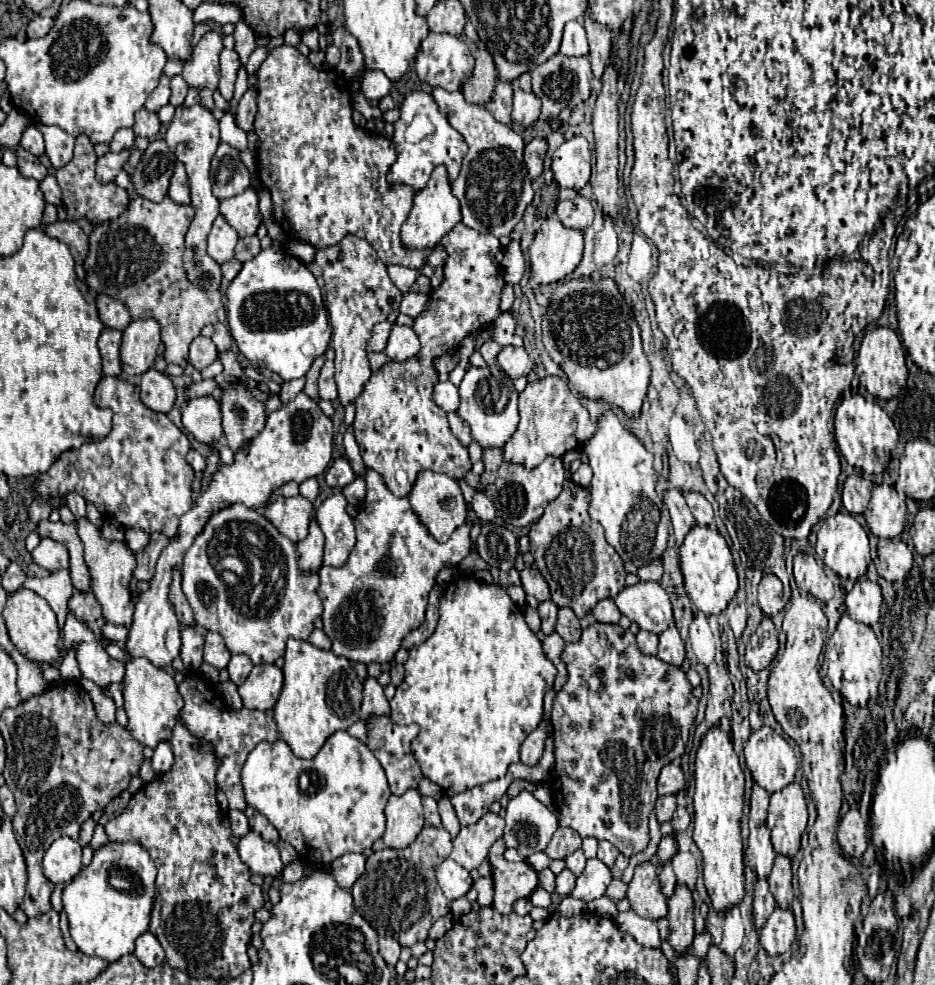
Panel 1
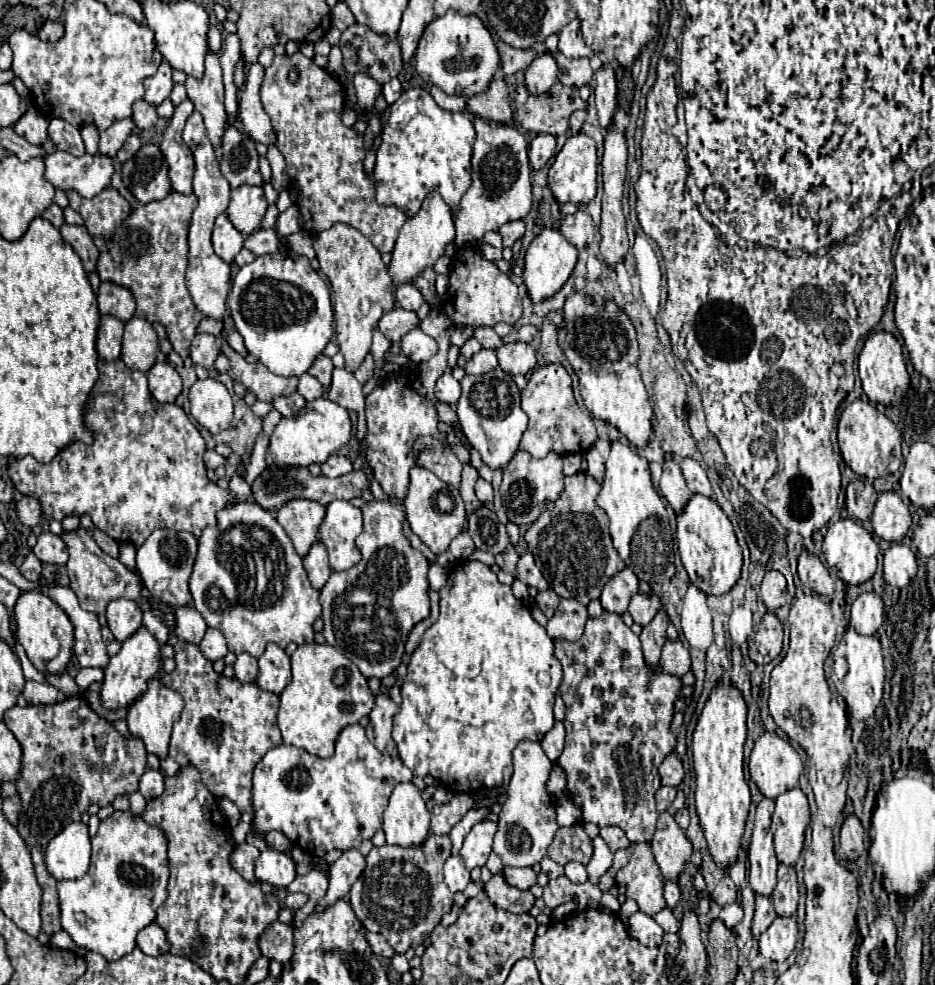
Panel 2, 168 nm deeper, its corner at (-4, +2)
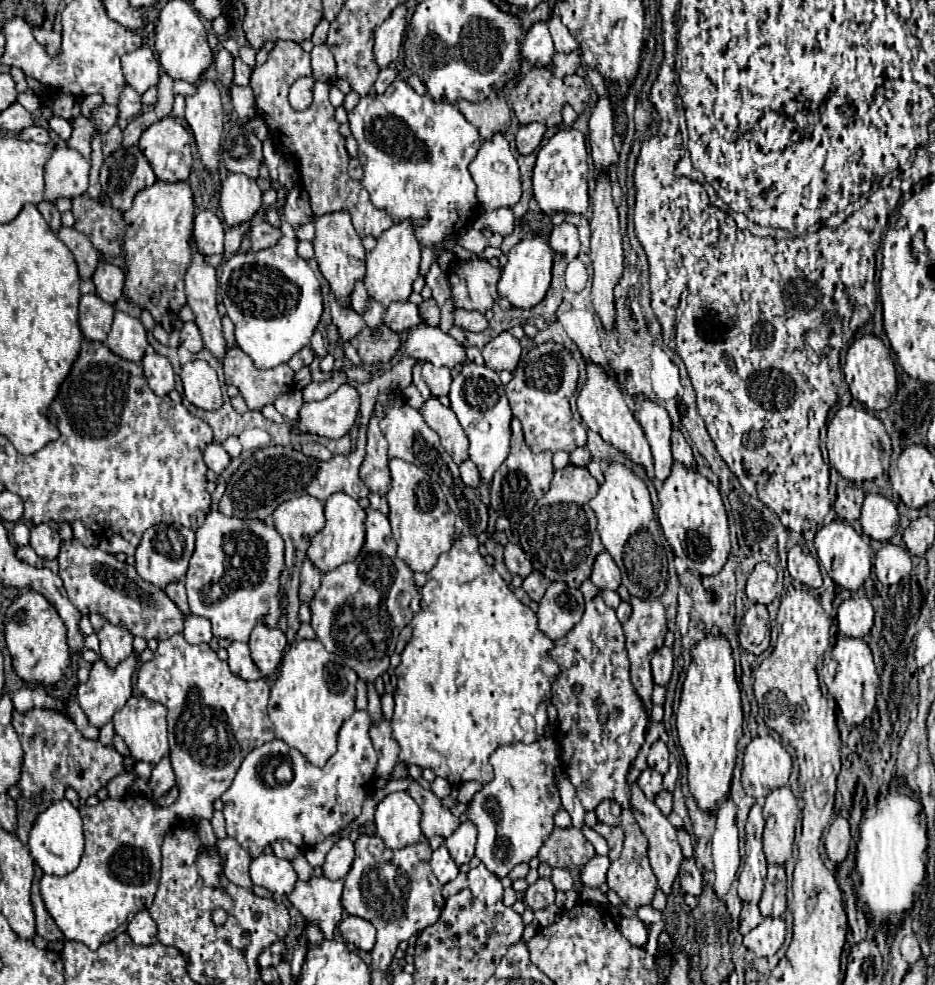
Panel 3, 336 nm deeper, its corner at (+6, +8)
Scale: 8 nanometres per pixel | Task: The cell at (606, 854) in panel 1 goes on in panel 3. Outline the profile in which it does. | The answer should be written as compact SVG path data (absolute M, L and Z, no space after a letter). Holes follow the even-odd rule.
M602 800L596 806L596 816L598 820L602 820L604 824L614 824L618 826L618 816L620 816L620 804L616 800Z

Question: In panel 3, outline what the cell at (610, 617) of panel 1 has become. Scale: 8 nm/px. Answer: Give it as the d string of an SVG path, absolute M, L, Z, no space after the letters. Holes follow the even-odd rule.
M606 550L596 556L590 578L592 578L592 582L596 584L598 590L618 590L620 572L618 572L618 566L614 564L612 556Z

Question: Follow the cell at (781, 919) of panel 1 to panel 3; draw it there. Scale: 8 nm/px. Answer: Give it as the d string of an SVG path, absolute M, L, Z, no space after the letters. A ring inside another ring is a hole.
M764 918L754 930L744 936L744 946L756 956L774 956L784 944L784 918Z

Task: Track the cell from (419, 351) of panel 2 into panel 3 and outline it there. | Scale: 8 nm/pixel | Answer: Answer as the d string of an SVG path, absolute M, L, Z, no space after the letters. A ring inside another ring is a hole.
M420 324L410 330L404 342L404 352L410 358L432 362L434 366L446 368L454 368L458 364L464 366L468 362L464 344L460 344L440 328L428 324Z

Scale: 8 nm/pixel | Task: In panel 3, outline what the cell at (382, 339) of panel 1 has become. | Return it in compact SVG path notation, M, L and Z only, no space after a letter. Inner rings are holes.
M394 302L388 306L386 314L384 314L384 322L388 324L390 330L394 332L404 332L404 330L412 330L422 322L420 310L416 304L412 302Z

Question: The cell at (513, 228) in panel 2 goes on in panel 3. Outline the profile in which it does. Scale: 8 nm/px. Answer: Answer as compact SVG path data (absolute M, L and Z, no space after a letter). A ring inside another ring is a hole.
M496 208L492 212L480 212L474 220L474 228L490 228L502 236L508 236L514 230L514 214L512 208Z

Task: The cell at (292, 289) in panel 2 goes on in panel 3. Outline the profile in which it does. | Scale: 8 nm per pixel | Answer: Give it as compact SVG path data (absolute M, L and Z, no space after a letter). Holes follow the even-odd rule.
M294 186L280 214L282 240L268 250L238 252L224 266L218 292L226 304L226 314L236 326L236 344L252 358L254 366L274 368L288 362L310 344L310 336L322 316L322 292L314 270L296 254L298 226L312 222L312 210L304 188Z

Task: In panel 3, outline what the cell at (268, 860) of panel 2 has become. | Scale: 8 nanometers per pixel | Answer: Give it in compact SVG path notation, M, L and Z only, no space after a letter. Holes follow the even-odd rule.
M272 852L252 860L250 878L256 886L264 886L274 894L290 894L298 880L292 864L284 858L274 856Z

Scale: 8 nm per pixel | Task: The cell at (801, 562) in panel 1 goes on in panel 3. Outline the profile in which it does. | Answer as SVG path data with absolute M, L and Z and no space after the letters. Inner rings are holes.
M794 546L787 556L787 568L790 576L810 588L822 586L822 576L816 558L808 552L808 548Z

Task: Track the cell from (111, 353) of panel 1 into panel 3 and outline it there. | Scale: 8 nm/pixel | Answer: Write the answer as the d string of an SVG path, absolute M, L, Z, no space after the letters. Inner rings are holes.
M82 294L80 296L80 330L88 340L106 342L106 336L112 326L114 306L104 302L96 294Z

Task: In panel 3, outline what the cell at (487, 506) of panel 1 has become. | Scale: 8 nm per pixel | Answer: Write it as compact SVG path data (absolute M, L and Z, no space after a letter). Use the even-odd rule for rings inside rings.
M464 460L464 462L460 464L460 476L462 476L464 484L470 486L470 488L476 488L476 486L480 484L478 468L476 468L476 464L474 464L472 460Z

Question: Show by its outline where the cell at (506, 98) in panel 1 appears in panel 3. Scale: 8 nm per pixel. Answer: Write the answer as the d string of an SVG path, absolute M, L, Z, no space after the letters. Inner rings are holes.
M532 68L512 90L512 108L520 124L530 124L530 122L540 122L544 126L560 126L562 124L562 108L564 104L570 104L578 114L586 110L586 104L590 100L590 90L586 86L586 80L578 74L574 74L574 82L570 80L566 86L564 78L552 76L548 68Z

